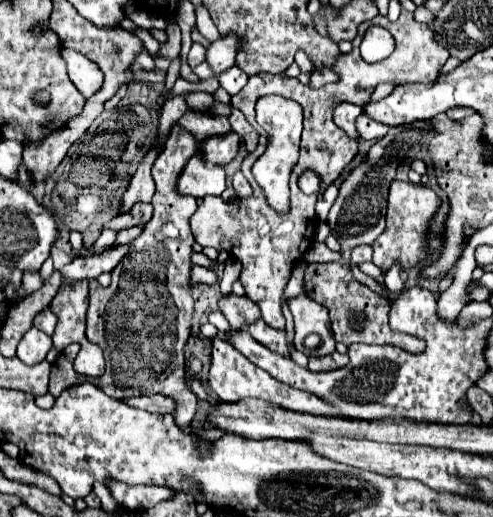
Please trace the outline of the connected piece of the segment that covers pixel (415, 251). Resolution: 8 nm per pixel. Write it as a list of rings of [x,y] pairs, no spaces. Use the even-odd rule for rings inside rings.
[[[393,180],[390,185],[387,199],[387,213],[385,216],[385,232],[373,242],[373,262],[387,272],[395,260],[401,262],[403,270],[415,266],[419,260],[425,258],[425,232],[429,226],[431,216],[435,214],[437,206],[441,204],[439,196],[425,186],[417,186],[403,180]]]

